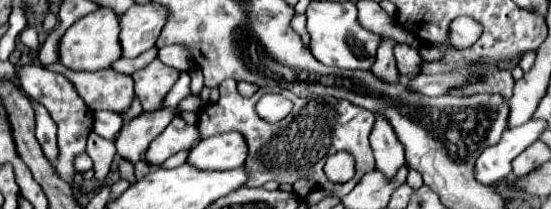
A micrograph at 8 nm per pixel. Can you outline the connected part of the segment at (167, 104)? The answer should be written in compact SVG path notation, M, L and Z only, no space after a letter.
M181 72L179 80L175 82L175 86L163 98L161 108L175 108L185 96L189 96L189 74L187 72Z

